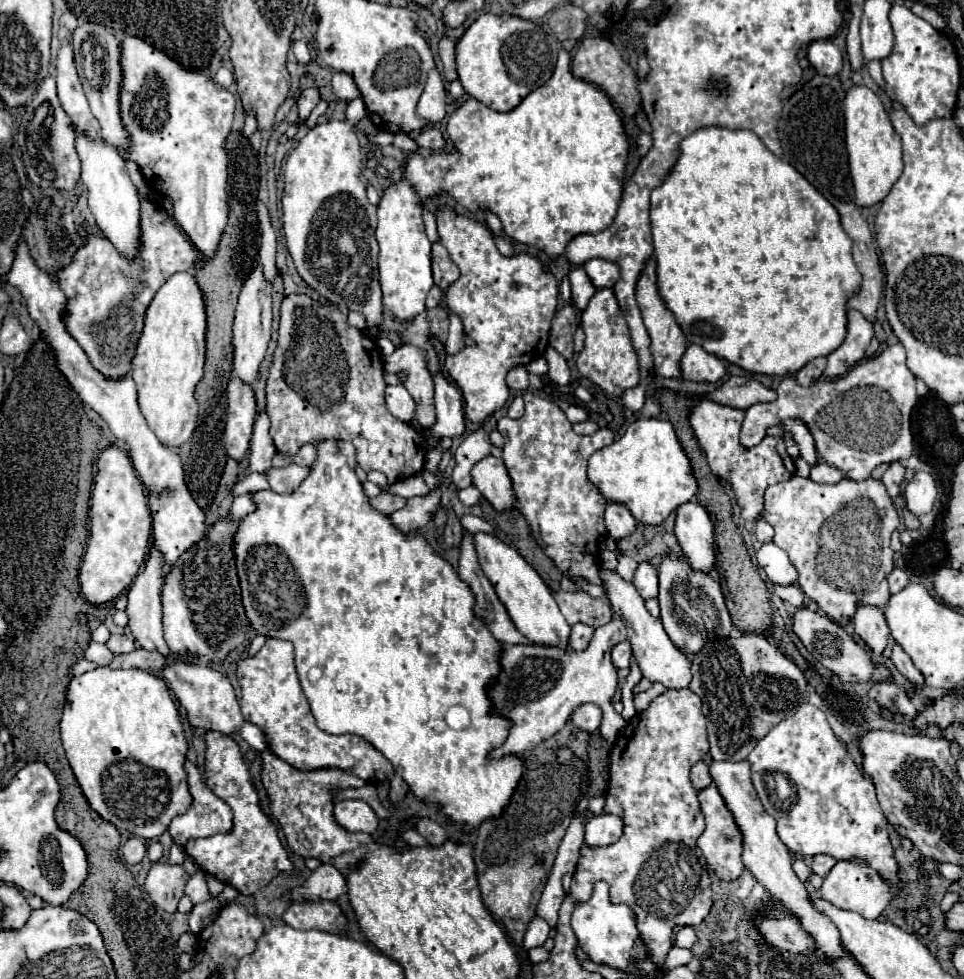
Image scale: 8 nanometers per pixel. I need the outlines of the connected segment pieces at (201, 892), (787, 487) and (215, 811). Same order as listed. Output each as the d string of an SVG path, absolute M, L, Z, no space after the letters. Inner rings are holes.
M199 871L197 875L193 875L189 881L187 881L187 895L191 897L191 901L197 905L197 903L205 903L211 899L211 893L207 889L207 881L205 881L205 875L203 871Z
M793 475L789 481L781 481L777 485L771 485L767 491L765 491L765 511L761 515L767 523L773 525L775 529L775 539L773 543L779 545L791 559L791 563L797 567L799 571L799 587L803 589L803 593L807 593L833 621L837 623L845 623L853 617L853 613L857 611L857 605L861 605L861 601L865 601L865 605L877 605L877 607L883 607L891 593L889 593L889 587L887 587L887 575L891 573L893 569L893 551L889 547L889 539L891 539L891 533L899 527L899 515L897 515L897 509L893 507L893 499L889 497L885 485L881 483L881 479L863 479L863 481L853 481L849 477L843 477L839 483L815 483L811 481L809 477L799 477L799 475Z
M185 763L185 769L189 773L189 789L191 789L191 795L193 795L193 805L191 809L181 815L181 817L175 817L169 825L169 833L173 837L173 843L179 845L181 849L187 845L187 841L191 839L199 839L199 837L211 837L211 835L217 835L217 833L229 833L233 829L233 813L231 813L231 807L221 799L217 797L207 785L205 781L201 779L201 773L199 769L193 765L193 763Z

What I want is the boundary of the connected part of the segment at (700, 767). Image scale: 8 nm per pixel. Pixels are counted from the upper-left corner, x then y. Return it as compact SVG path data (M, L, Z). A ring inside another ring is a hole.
M699 761L691 767L691 783L697 791L705 789L707 785L711 785L711 777L709 777L709 767L705 761Z

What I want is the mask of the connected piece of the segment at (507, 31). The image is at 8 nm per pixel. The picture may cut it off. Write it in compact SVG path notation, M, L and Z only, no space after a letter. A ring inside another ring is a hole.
M479 15L471 27L465 31L461 41L455 47L457 51L457 73L459 81L469 97L475 97L477 101L485 103L493 111L511 111L515 109L533 89L541 87L549 81L557 53L549 43L549 35L543 31L539 23L521 19L521 17L501 17L501 15Z

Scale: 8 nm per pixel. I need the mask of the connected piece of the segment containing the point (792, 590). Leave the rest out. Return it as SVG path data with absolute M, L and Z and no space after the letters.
M775 585L773 587L773 593L779 595L789 605L795 605L795 607L801 607L803 605L803 593L801 593L801 589L797 585L787 585L787 587Z

